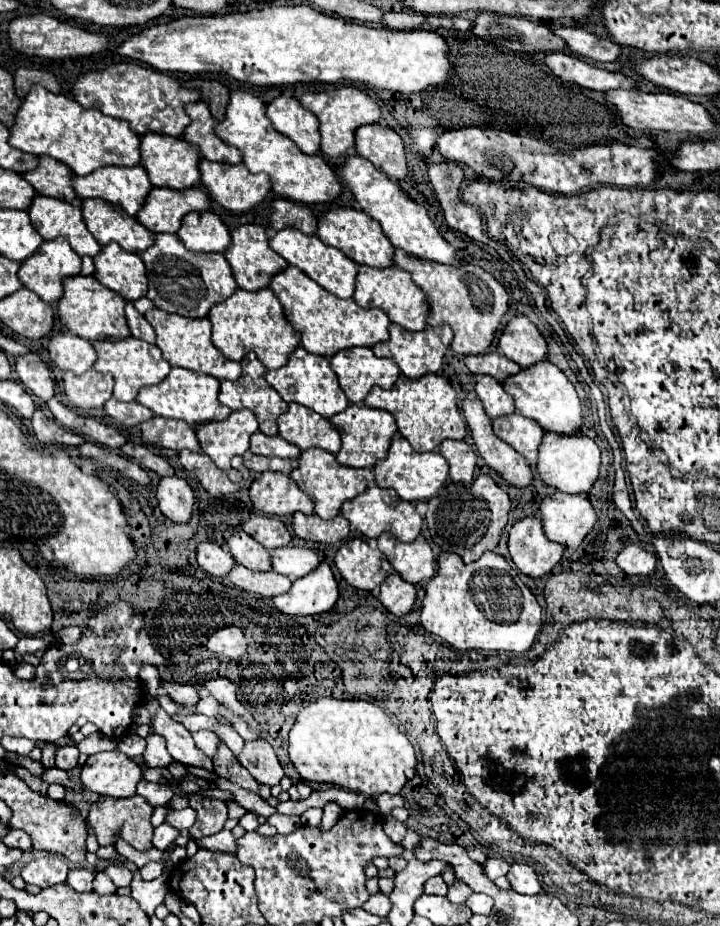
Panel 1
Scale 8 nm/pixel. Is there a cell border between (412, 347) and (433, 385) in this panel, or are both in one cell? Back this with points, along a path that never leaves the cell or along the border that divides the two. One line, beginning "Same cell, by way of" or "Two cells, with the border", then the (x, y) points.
Two cells, with the border (401, 374), (409, 378), (409, 380), (418, 380), (419, 378), (422, 378), (424, 375), (427, 374), (441, 374)

